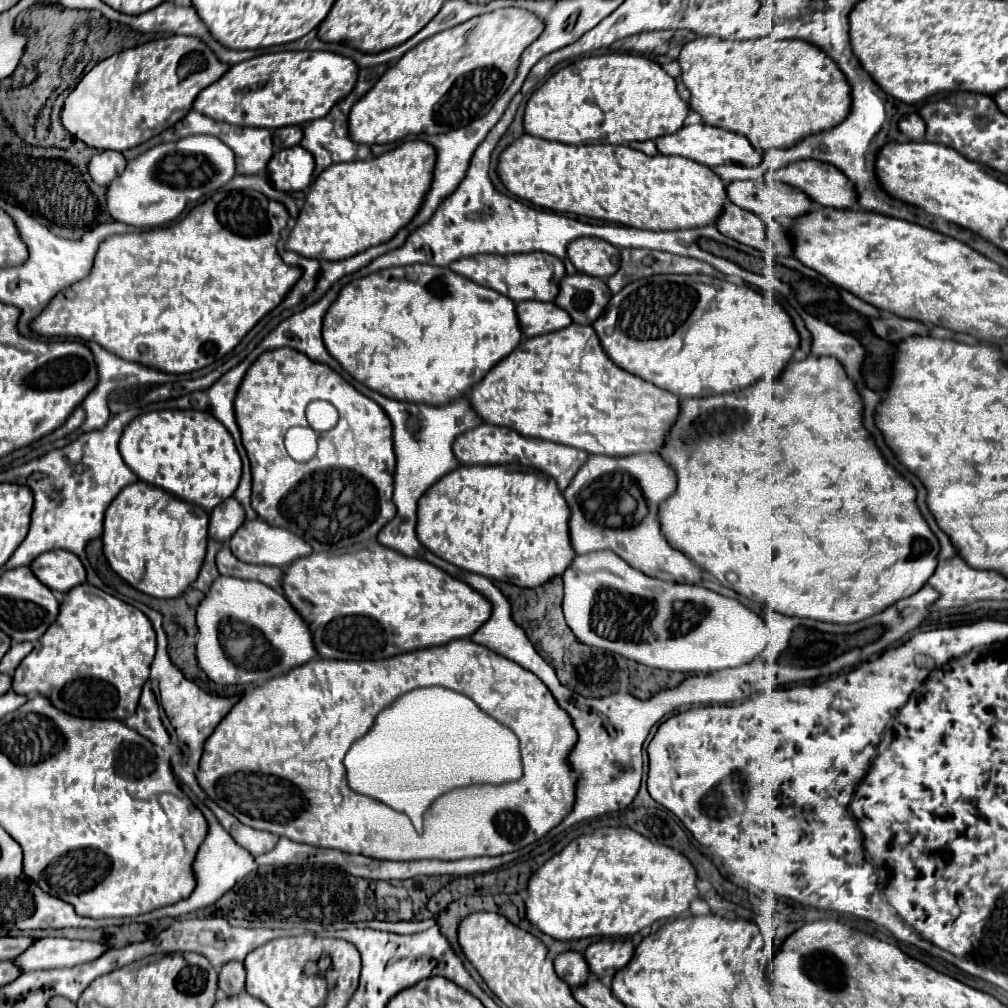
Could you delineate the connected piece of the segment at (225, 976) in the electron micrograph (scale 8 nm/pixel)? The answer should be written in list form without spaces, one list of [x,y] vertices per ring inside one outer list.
[[[239,961],[227,963],[219,973],[219,989],[227,997],[235,997],[245,991],[245,967]]]

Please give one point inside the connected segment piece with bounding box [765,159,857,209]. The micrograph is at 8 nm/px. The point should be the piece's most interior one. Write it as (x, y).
(827, 185)

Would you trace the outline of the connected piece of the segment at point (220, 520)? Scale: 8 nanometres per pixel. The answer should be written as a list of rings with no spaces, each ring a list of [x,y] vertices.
[[[235,497],[225,499],[223,503],[219,503],[219,507],[215,507],[211,511],[209,537],[225,543],[227,539],[231,539],[231,535],[235,533],[235,527],[239,527],[239,523],[243,523],[243,519],[245,519],[245,511],[243,511],[241,503]]]

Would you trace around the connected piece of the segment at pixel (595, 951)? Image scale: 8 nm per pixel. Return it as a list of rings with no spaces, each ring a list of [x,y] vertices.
[[[603,939],[595,941],[585,951],[585,961],[593,975],[599,979],[613,977],[619,969],[623,969],[633,957],[633,943],[629,939]]]

